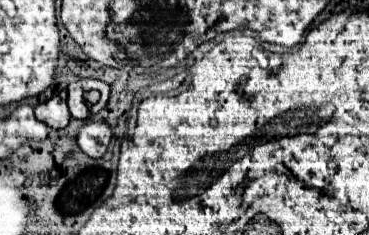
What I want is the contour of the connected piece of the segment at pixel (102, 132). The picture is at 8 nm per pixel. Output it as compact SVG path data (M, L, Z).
M88 122L76 136L76 142L90 158L102 158L112 138L112 130L106 122Z

